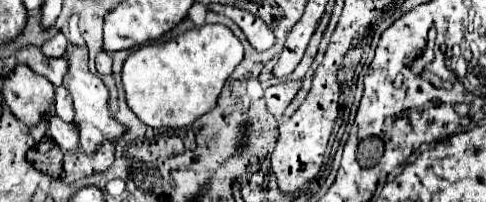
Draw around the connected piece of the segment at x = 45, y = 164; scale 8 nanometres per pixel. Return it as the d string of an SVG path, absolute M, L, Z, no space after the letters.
M45 136L39 144L35 144L27 152L27 160L31 160L35 170L49 174L53 178L59 178L63 172L63 152L59 150L57 144L53 144L49 136Z

